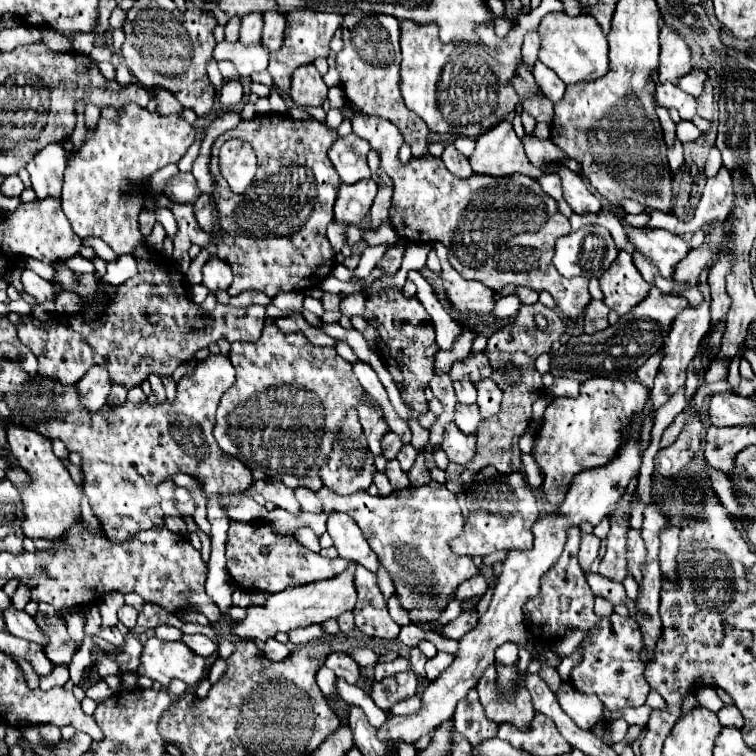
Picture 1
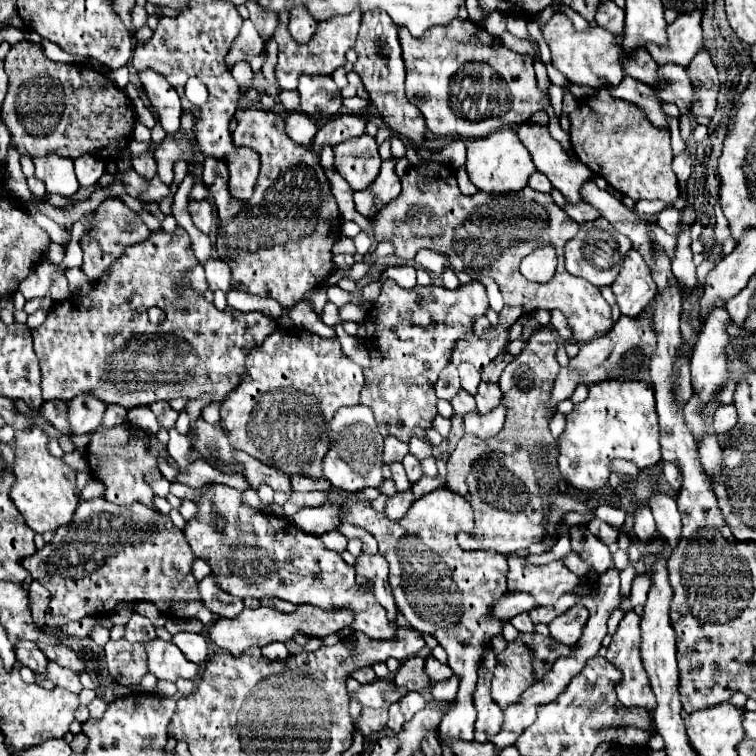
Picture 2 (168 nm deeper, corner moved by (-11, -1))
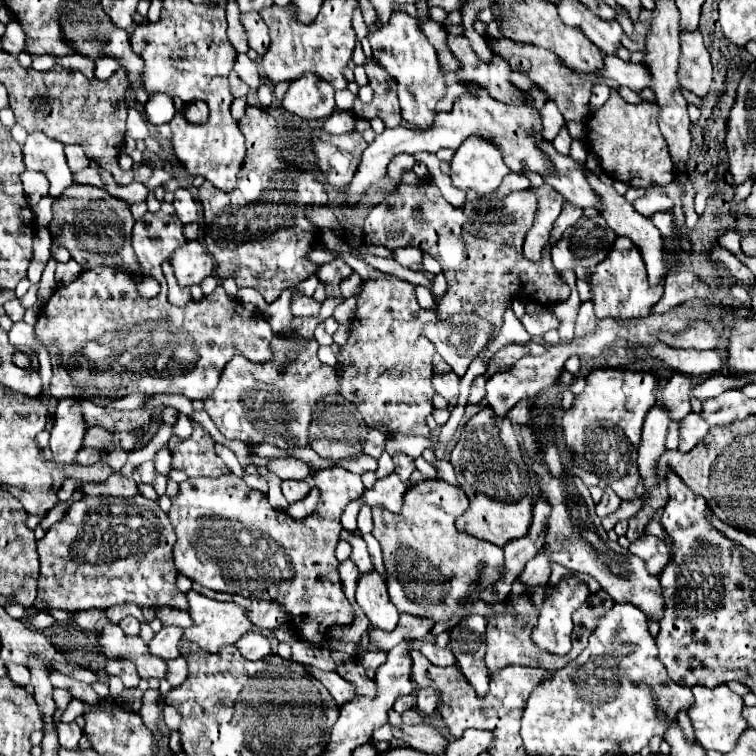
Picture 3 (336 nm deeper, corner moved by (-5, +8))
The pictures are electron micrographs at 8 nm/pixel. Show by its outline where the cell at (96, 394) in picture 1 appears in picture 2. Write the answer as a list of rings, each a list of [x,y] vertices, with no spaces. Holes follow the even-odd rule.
[[[81,393],[69,401],[69,423],[73,435],[87,435],[101,425],[103,413],[107,409],[105,401],[91,397],[91,393]]]

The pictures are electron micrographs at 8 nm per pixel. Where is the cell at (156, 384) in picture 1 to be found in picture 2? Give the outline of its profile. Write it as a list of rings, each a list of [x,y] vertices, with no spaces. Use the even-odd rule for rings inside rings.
[[[177,427],[169,429],[169,455],[175,459],[175,463],[179,465],[179,471],[187,471],[187,467],[191,465],[191,441],[189,437],[181,435],[177,431]]]

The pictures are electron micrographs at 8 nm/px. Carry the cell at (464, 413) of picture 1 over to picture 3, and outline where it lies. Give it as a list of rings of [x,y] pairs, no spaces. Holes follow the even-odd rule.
[[[449,372],[449,374],[435,374],[433,376],[433,388],[443,398],[453,400],[459,394],[459,376],[453,374],[453,372]]]

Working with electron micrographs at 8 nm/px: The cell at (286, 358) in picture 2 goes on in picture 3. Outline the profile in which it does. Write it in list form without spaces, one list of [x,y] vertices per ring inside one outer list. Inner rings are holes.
[[[277,334],[272,338],[270,348],[274,358],[267,364],[253,364],[243,356],[235,356],[221,372],[221,380],[213,396],[203,400],[205,412],[225,438],[237,438],[249,446],[257,442],[269,442],[279,448],[307,446],[313,406],[321,400],[321,396],[335,394],[339,390],[339,372],[319,362],[317,340],[295,340]],[[287,352],[297,352],[297,362],[289,364]],[[281,398],[283,400],[279,402],[285,402],[285,416],[279,416],[279,404],[272,402]],[[265,400],[269,404],[265,404]]]

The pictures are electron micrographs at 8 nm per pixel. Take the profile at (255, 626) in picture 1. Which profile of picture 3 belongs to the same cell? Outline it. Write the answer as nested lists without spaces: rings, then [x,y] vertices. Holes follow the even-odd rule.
[[[187,592],[187,600],[189,600],[189,608],[187,608],[187,614],[191,616],[193,620],[193,626],[185,628],[183,630],[183,640],[185,642],[193,642],[197,646],[201,646],[203,650],[207,652],[217,652],[221,646],[225,644],[233,644],[237,642],[243,634],[247,634],[249,630],[253,630],[253,624],[247,620],[245,616],[245,610],[239,608],[235,602],[217,602],[217,600],[211,600],[211,598],[205,598],[197,592]]]

